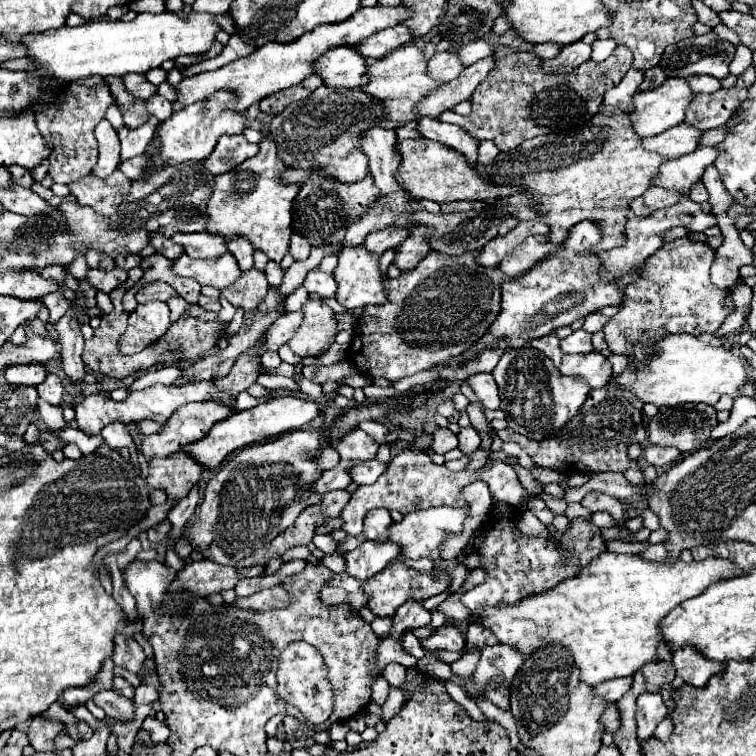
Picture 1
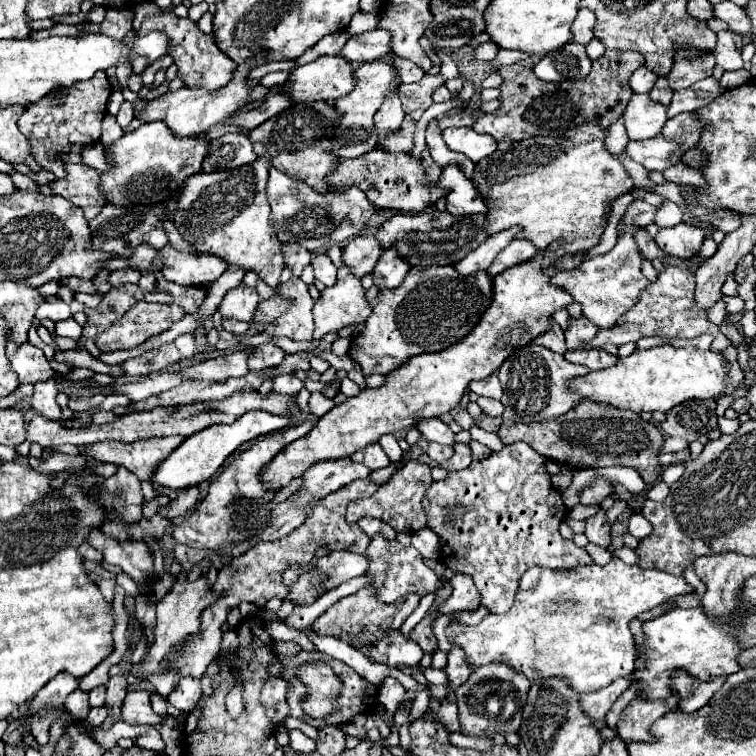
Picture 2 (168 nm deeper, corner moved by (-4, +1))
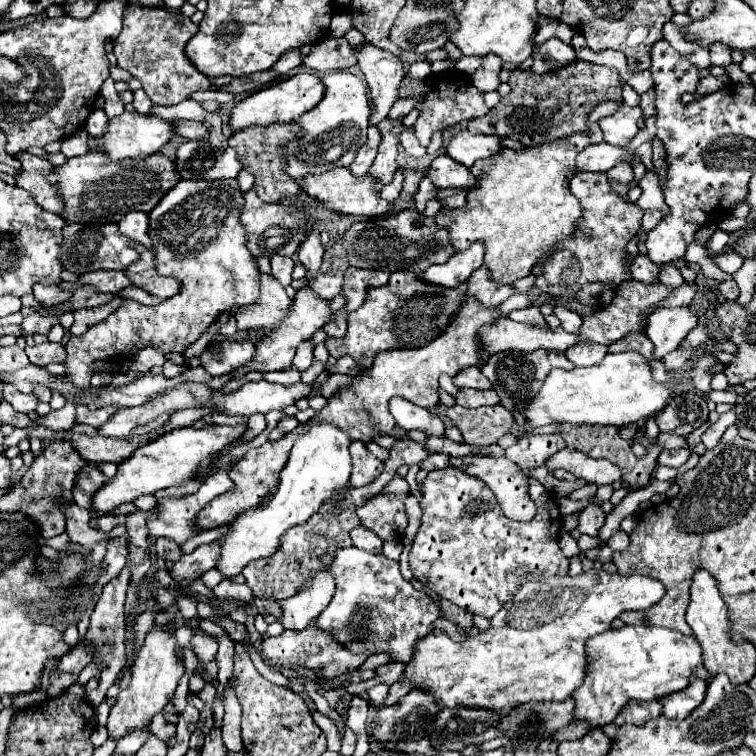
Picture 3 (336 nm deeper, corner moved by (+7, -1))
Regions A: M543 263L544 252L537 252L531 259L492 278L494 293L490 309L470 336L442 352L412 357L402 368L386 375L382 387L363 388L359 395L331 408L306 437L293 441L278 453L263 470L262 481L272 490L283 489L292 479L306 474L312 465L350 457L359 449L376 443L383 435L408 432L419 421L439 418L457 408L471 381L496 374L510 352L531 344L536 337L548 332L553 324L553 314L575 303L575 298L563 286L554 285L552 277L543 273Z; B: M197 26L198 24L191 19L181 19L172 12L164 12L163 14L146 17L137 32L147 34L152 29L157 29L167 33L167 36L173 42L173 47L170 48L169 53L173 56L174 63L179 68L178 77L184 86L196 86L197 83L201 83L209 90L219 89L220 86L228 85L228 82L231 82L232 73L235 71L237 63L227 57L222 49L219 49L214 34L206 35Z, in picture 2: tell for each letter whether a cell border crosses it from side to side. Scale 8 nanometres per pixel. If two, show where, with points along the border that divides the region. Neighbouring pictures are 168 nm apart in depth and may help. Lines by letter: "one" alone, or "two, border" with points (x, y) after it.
A: one
B: one

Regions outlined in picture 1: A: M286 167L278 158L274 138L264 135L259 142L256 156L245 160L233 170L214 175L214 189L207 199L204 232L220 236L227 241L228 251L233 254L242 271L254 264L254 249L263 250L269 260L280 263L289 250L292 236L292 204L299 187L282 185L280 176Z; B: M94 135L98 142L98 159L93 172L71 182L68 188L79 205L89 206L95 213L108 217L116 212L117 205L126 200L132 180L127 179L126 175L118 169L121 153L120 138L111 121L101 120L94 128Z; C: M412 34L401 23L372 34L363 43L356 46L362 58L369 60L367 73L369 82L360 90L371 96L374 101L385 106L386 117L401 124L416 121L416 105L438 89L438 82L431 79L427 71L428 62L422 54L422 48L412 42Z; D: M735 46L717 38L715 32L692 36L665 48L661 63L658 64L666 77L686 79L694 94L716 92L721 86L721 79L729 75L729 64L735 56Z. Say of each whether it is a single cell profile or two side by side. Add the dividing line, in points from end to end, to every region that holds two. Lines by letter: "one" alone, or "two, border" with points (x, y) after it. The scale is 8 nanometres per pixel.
A: two, border (227, 241), (232, 237), (242, 236), (254, 248)
B: two, border (117, 169), (107, 177), (94, 176), (92, 173)
C: two, border (410, 42), (393, 49), (385, 56), (369, 61)
D: two, border (685, 78), (690, 75), (707, 74), (720, 81)

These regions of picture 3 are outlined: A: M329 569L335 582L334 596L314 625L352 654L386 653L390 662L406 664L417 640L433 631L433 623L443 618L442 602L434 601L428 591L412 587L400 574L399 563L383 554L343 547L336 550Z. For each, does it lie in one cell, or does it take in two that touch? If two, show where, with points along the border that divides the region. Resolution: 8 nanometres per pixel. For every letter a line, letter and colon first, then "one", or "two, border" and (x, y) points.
A: one

